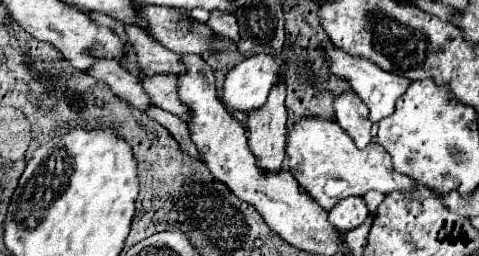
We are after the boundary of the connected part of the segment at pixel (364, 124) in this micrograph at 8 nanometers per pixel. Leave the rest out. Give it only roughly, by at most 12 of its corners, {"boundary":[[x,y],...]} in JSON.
{"boundary":[[352,90],[334,98],[334,118],[358,148],[370,144],[368,108]]}

